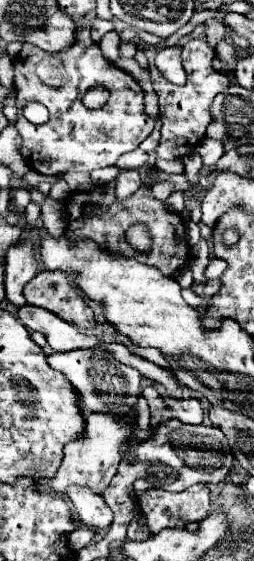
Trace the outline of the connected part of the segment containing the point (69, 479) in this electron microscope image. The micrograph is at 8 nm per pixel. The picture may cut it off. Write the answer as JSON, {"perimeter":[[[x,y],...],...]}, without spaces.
{"perimeter":[[[86,411],[86,431],[82,439],[70,441],[64,449],[64,461],[56,473],[56,477],[52,479],[50,487],[56,493],[66,495],[66,489],[70,485],[78,485],[84,489],[90,489],[92,493],[102,495],[108,487],[112,477],[116,475],[116,469],[120,465],[120,443],[128,437],[128,429],[124,425],[124,421],[104,415],[104,413],[90,413]]]}

